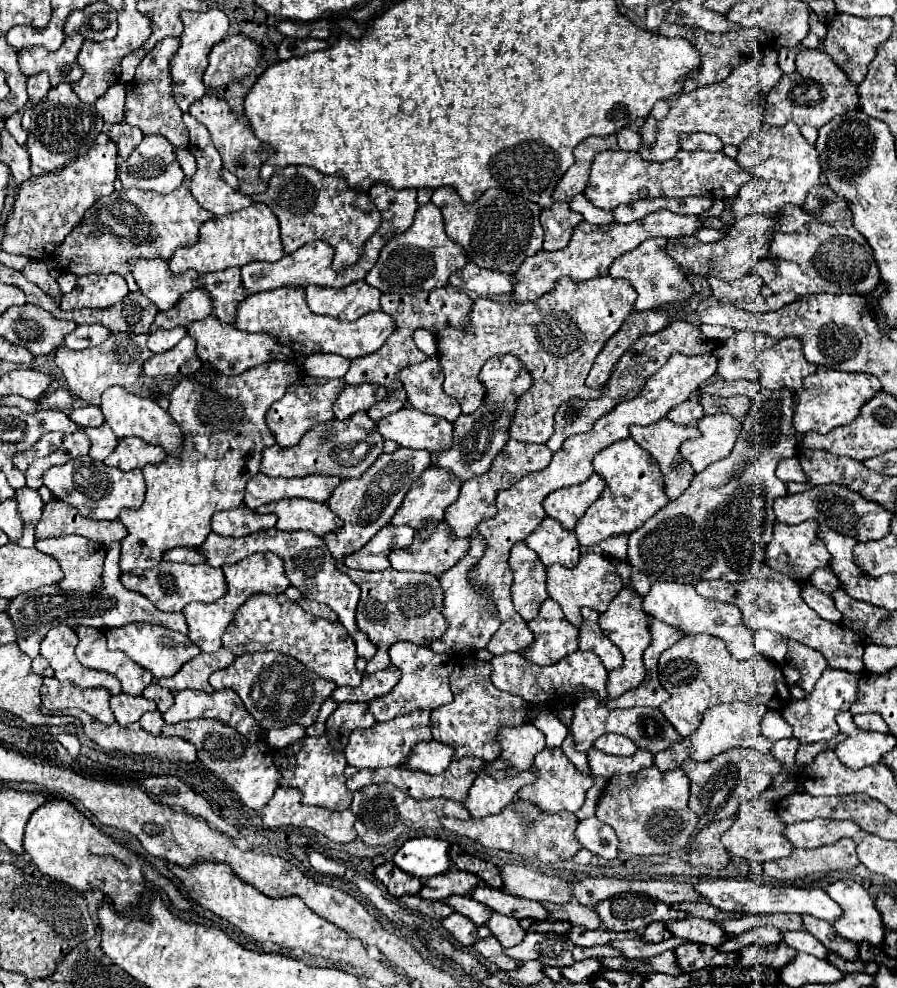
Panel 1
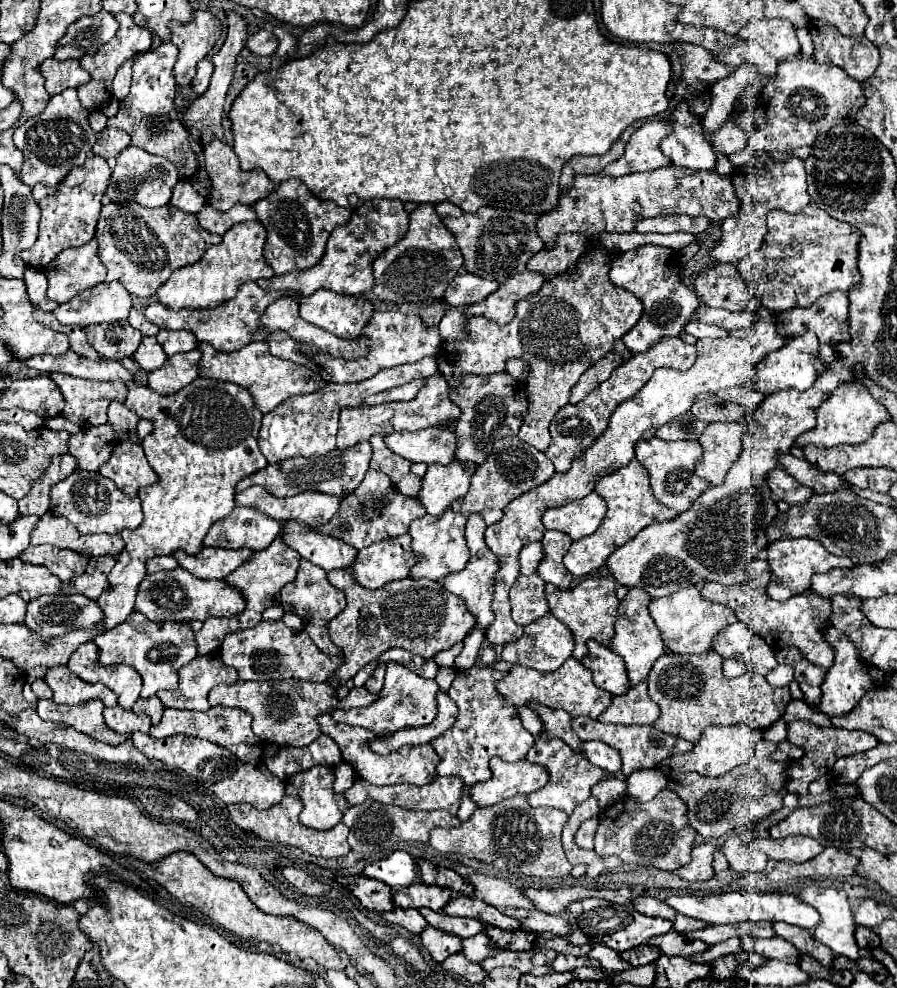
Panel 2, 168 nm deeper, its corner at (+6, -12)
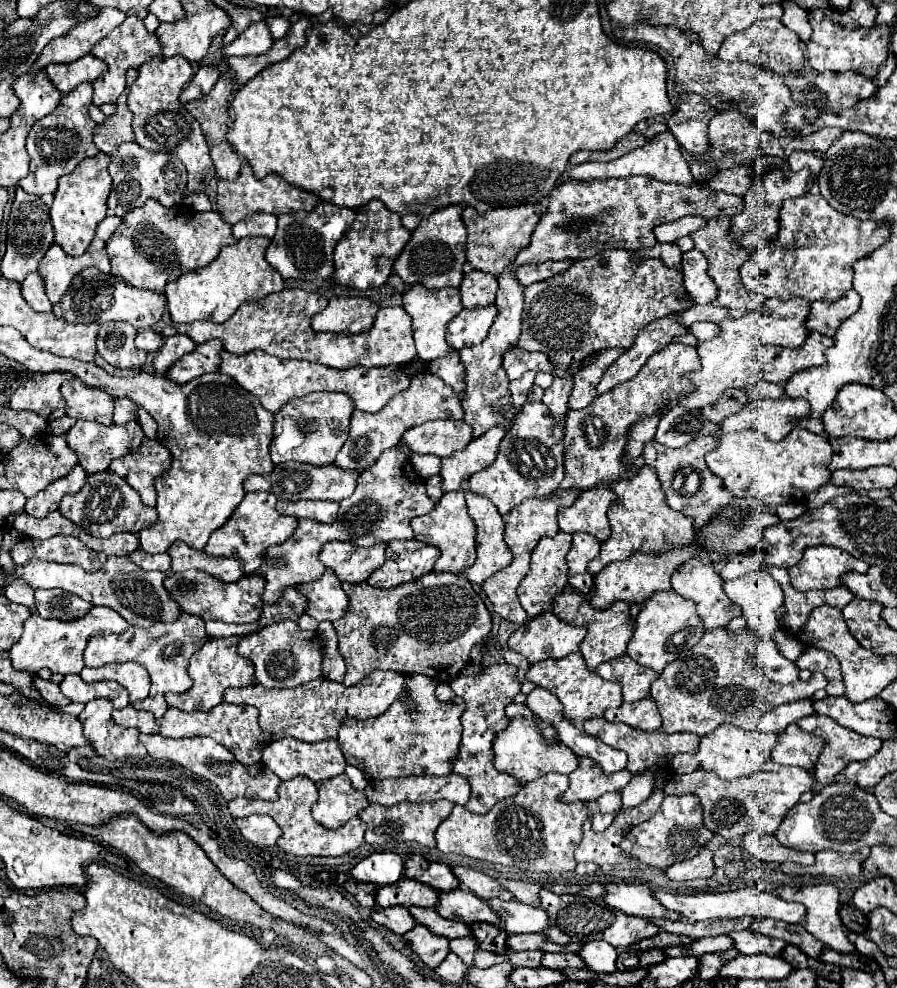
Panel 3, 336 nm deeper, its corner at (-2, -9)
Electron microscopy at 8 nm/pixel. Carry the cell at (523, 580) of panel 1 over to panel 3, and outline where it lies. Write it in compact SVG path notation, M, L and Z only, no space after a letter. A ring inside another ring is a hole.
M559 531L555 537L543 537L537 547L531 553L531 569L529 573L523 577L517 595L519 595L519 603L521 607L527 611L529 617L537 617L541 613L553 611L553 599L555 595L559 595L567 583L567 563L565 563L565 555L571 547L571 535Z

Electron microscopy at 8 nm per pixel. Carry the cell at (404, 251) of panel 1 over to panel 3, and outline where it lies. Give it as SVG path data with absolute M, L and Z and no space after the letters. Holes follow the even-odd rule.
M449 205L437 209L435 213L425 217L413 231L409 243L393 263L393 275L401 277L407 287L413 287L417 283L423 285L425 289L459 287L463 279L465 239L467 231L461 221L461 205Z

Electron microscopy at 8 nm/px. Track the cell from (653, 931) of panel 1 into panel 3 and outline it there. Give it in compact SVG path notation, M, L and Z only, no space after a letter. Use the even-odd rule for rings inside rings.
M649 949L649 951L643 951L637 955L639 957L639 967L651 967L651 965L657 965L661 961L667 959L667 955L661 951L661 949Z

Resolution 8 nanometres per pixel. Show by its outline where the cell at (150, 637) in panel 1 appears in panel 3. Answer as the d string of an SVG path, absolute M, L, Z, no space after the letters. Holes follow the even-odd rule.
M181 613L171 623L155 621L147 629L131 625L129 629L125 629L125 633L119 633L119 635L117 633L95 633L89 639L89 645L85 649L85 665L99 667L99 665L107 665L107 663L135 661L149 671L151 695L167 693L167 691L183 693L191 687L191 677L187 673L189 659L197 649L201 649L201 645L207 639L209 637L205 633L205 621L201 617Z

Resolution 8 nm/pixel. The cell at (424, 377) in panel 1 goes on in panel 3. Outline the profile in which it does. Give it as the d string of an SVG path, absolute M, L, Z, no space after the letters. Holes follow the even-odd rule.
M223 349L221 351L219 373L225 373L225 375L233 377L245 391L259 397L261 405L271 413L277 413L283 403L287 403L295 397L307 395L311 391L341 391L341 393L347 393L347 395L353 397L357 409L375 413L375 411L381 411L393 395L409 389L409 377L405 377L405 373L401 373L401 367L385 367L385 369L381 369L381 367L371 367L371 369L353 367L353 369L347 369L347 371L339 371L339 369L325 367L321 363L279 359L279 357L267 355L261 349L251 351L247 355L233 355L233 353L227 353Z

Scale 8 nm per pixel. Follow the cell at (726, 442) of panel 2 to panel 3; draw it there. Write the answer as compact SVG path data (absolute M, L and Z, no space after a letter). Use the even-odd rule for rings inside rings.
M795 427L781 443L773 443L757 431L719 431L719 447L705 455L709 469L723 479L723 485L737 497L757 497L767 507L803 501L831 479L827 469L833 449L827 437Z

